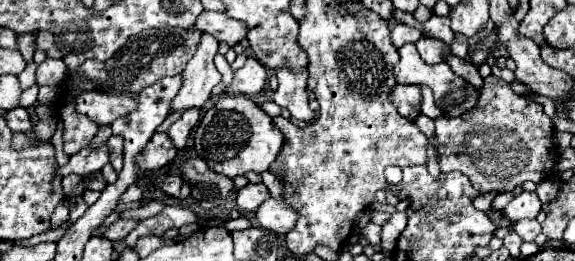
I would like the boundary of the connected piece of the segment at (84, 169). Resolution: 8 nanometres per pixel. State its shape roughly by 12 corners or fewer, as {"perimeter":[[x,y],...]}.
{"perimeter":[[84,148],[56,176],[88,176],[108,164],[108,148]]}

